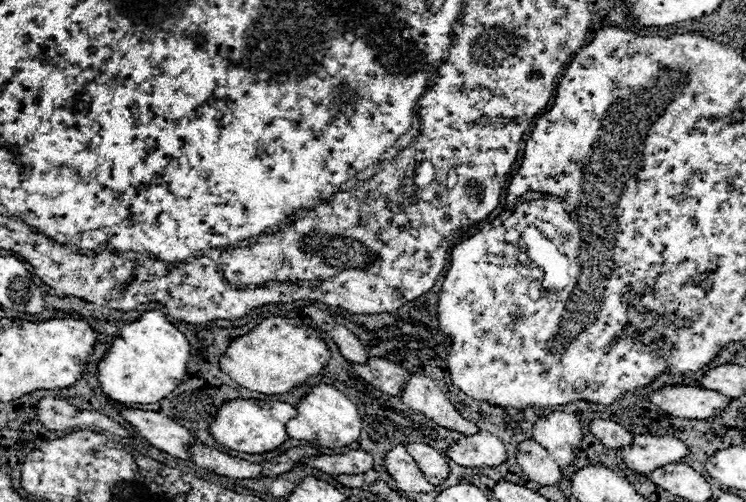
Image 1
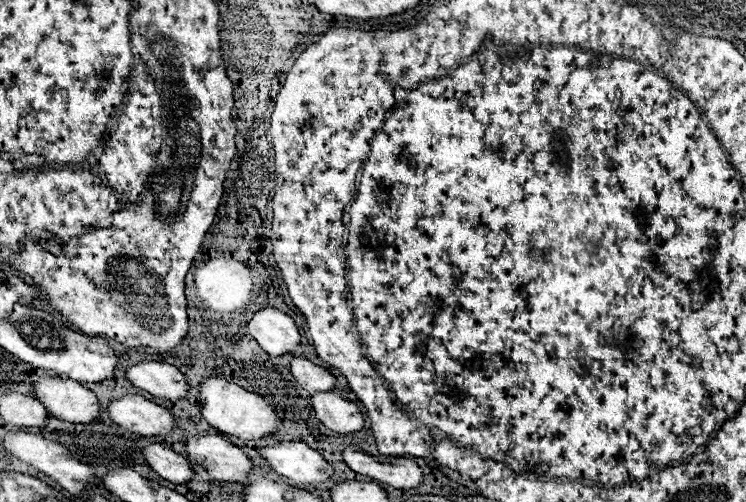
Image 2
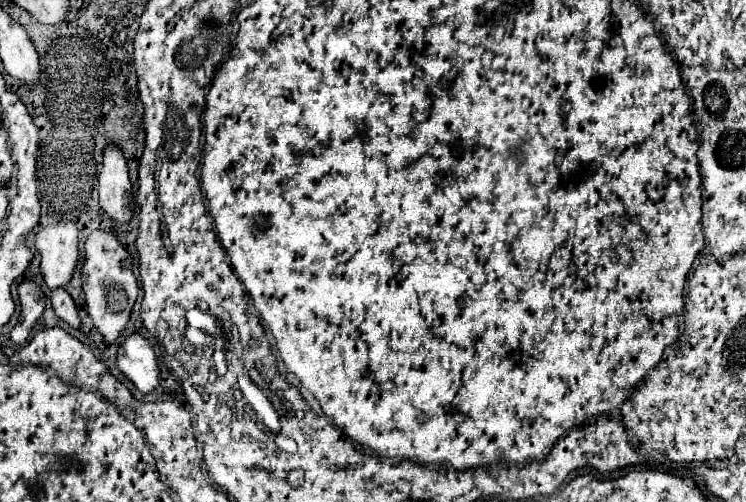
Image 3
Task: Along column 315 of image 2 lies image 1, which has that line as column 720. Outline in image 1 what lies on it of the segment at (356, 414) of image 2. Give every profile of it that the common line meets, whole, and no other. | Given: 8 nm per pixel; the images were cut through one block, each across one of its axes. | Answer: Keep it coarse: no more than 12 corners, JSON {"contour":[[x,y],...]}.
{"contour":[[662,386],[648,400],[682,418],[710,418],[730,402],[714,390]]}

